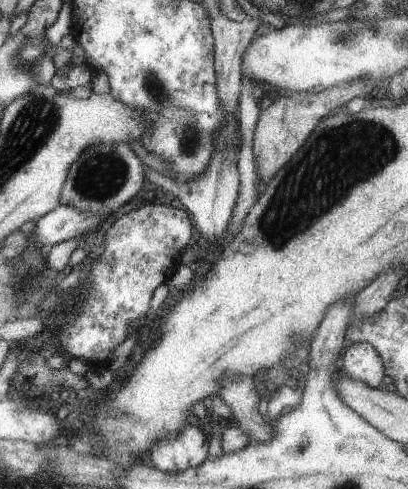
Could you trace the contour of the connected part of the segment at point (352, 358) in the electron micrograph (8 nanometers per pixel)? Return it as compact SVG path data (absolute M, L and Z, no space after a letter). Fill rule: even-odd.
M368 343L348 345L340 356L339 369L347 377L375 389L378 389L380 382L387 380L380 355Z

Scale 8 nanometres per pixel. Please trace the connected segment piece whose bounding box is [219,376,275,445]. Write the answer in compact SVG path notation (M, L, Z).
M250 377L225 378L221 383L219 396L230 406L239 429L246 434L250 444L266 442L275 435L274 426L264 421L255 406L260 402L254 391L254 382Z

